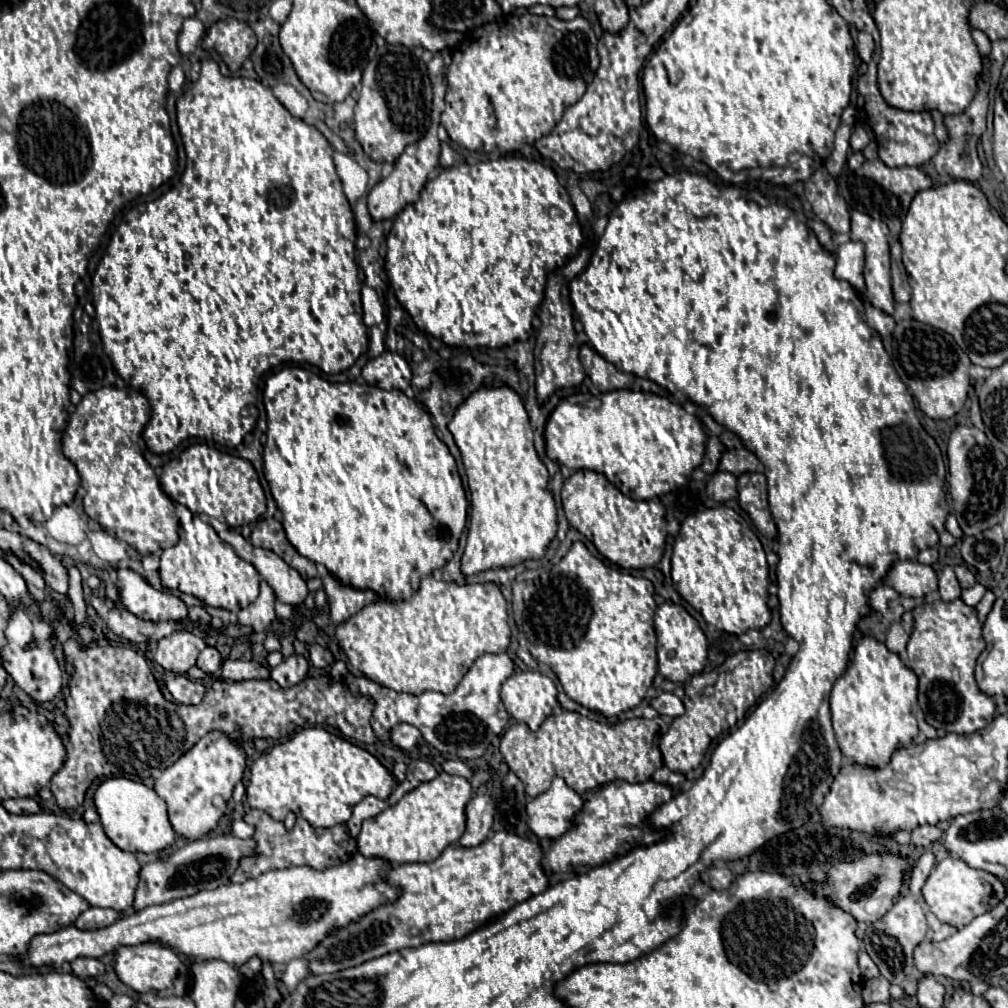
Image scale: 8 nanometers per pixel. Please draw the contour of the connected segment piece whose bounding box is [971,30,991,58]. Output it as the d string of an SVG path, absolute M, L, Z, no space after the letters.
M971 30L971 34L973 34L973 40L975 40L981 56L987 58L991 54L991 42L989 42L989 38L983 32L979 32L979 30Z

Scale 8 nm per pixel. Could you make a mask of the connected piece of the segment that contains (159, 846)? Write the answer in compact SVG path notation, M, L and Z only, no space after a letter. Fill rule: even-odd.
M107 778L97 786L93 804L97 808L105 834L121 850L159 852L175 842L175 830L167 818L167 804L145 784L133 782L129 778Z

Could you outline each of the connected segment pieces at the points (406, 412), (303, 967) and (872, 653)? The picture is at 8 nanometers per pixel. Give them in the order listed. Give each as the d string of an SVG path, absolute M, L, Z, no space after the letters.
M287 366L269 376L263 392L263 404L267 410L267 442L263 450L263 464L265 464L265 480L269 482L269 490L277 502L277 508L283 514L283 528L287 540L295 550L309 558L315 564L323 564L341 584L359 588L359 590L373 590L381 596L389 596L393 600L407 600L419 588L423 576L433 574L435 570L443 568L455 554L459 546L461 532L467 522L467 498L465 490L457 472L455 458L451 456L449 448L437 438L433 422L429 414L411 398L407 398L401 390L383 390L369 384L331 384L317 374L303 370L299 366Z
M297 958L297 960L291 960L291 962L287 964L287 968L285 968L285 972L283 972L283 982L285 982L285 986L287 986L289 990L295 990L295 986L297 986L301 980L305 980L307 976L309 976L307 960Z
M863 638L853 654L847 672L831 690L833 730L841 754L853 758L859 766L883 768L897 748L905 748L919 734L913 708L917 706L917 678L901 658L887 650L885 644Z

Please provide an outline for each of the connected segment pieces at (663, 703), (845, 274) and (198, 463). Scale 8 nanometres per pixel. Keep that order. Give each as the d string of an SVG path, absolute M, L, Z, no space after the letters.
M663 692L657 698L651 700L651 706L661 714L661 716L671 716L677 718L685 712L681 698L677 698L673 692Z
M845 242L839 246L835 276L839 280L847 280L861 294L865 292L863 280L863 264L865 264L865 246L861 242Z
M207 444L191 445L179 458L167 462L159 482L173 502L187 506L193 514L205 514L219 522L227 522L231 528L253 524L265 512L265 494L251 462L219 452Z

